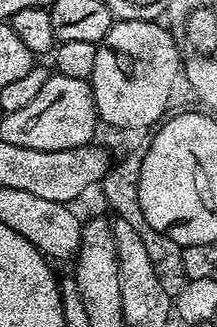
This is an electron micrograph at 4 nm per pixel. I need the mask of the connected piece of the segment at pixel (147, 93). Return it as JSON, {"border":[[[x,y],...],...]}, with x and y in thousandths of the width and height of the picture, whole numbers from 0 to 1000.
{"border":[[[571,58],[507,80],[442,162],[442,211],[424,211],[424,235],[406,245],[433,275],[452,361],[484,385],[493,376],[498,385],[548,388],[562,401],[636,401],[650,388],[705,391],[770,349],[788,263],[829,229],[829,180],[820,193],[802,128],[806,110],[728,64]]]}

